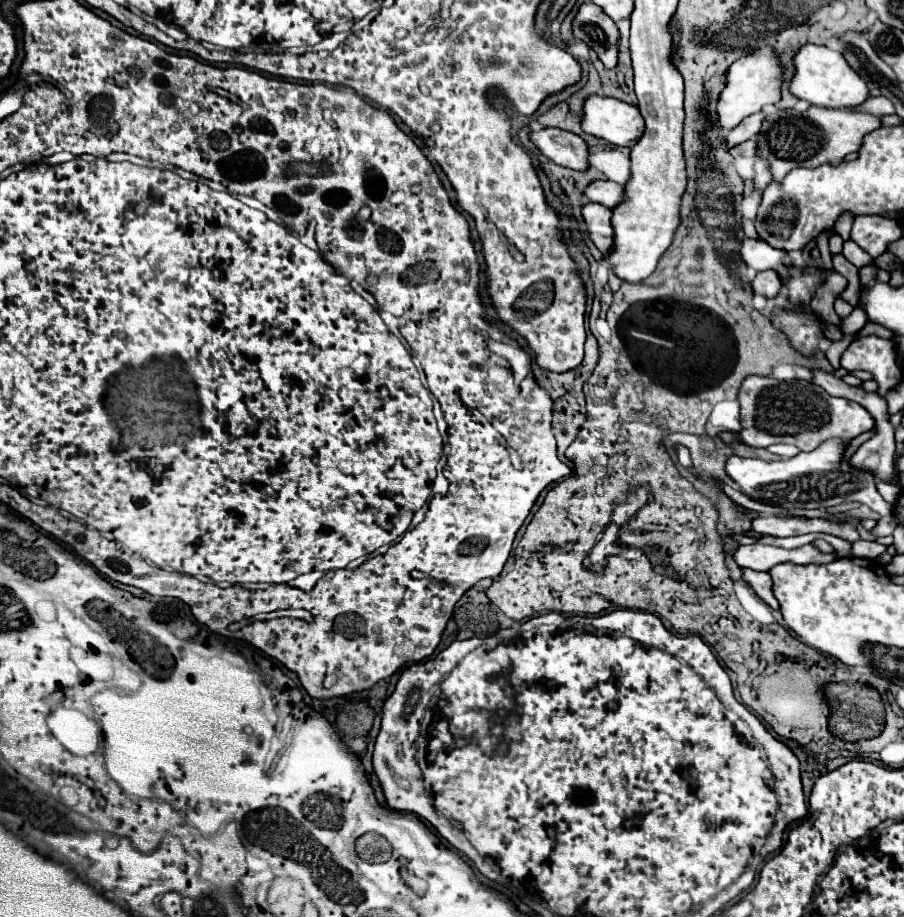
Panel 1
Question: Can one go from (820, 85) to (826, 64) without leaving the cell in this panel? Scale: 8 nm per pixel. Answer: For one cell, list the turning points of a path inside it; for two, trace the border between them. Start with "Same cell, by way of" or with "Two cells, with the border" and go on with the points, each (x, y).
Same cell, by way of (819, 74)

